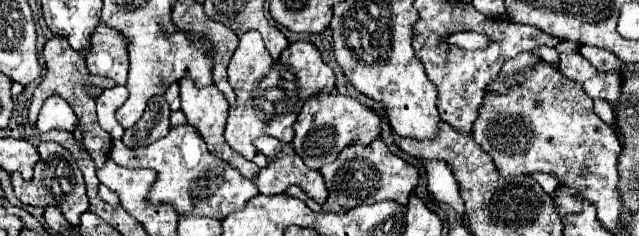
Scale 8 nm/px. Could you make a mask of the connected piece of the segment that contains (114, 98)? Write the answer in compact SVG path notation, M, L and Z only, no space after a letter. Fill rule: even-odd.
M113 86L111 90L103 90L103 94L97 98L97 116L99 116L99 124L115 138L121 140L123 136L123 126L117 122L115 112L117 108L127 100L129 92L125 90L125 86Z

